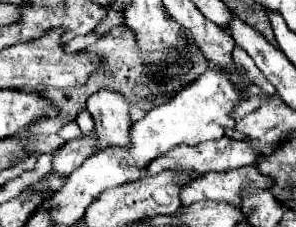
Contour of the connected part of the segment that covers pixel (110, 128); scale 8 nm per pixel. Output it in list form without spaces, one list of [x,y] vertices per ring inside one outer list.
[[[99,90],[89,96],[87,110],[93,116],[95,132],[99,140],[107,146],[129,148],[129,130],[131,130],[131,106],[125,98],[113,90]]]

